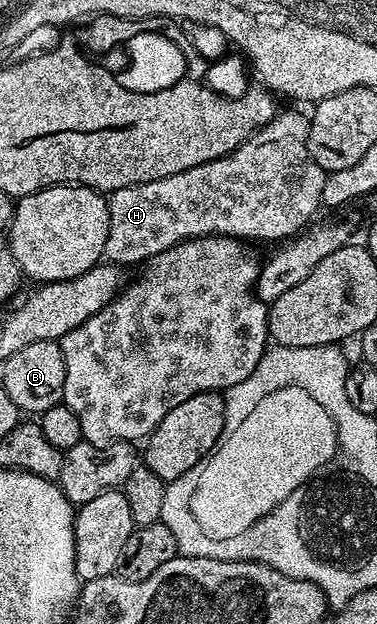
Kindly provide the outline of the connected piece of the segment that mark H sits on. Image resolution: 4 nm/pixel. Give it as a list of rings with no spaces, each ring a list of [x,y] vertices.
[[[278,112],[226,157],[179,171],[179,175],[112,190],[107,197],[109,230],[104,260],[118,267],[140,266],[190,237],[254,237],[275,243],[292,239],[322,208],[326,176],[309,153],[306,114]]]

